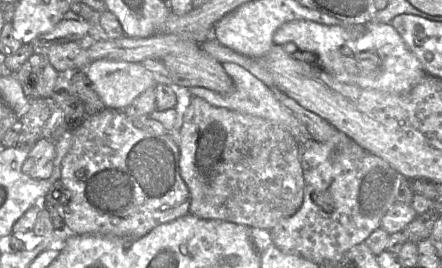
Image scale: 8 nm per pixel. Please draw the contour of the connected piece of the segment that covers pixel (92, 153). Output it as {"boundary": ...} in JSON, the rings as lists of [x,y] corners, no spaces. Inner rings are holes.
{"boundary":[[[105,108],[88,115],[73,133],[72,145],[61,163],[60,180],[68,191],[66,226],[75,235],[110,235],[137,240],[155,227],[189,213],[190,193],[179,169],[179,148],[170,133],[156,134],[133,125],[124,110]]]}

